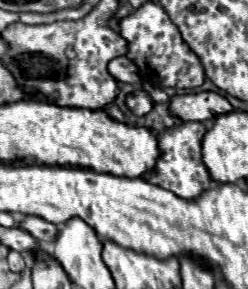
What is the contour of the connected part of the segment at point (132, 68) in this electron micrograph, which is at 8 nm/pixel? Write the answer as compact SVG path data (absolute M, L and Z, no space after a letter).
M116 57L116 59L112 59L108 63L108 71L118 81L124 81L124 83L130 83L130 85L140 85L142 83L138 67L128 57Z

